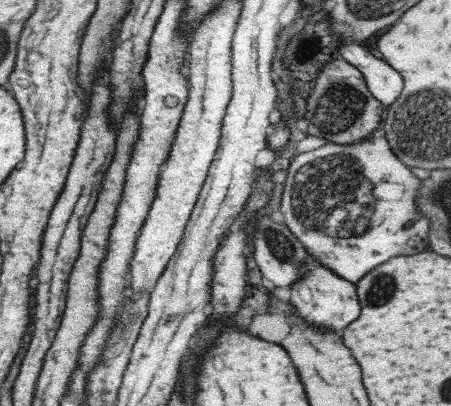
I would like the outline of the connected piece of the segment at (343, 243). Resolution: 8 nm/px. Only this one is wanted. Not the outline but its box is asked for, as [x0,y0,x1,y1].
[281,136,430,283]

